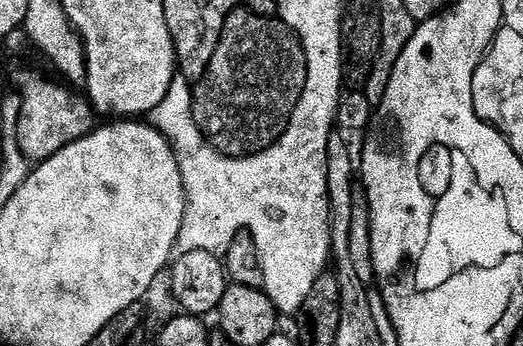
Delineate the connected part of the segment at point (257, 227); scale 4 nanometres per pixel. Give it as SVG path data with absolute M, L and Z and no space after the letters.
M329 51L325 59L329 59L325 67L313 67L313 75L308 75L308 90L304 102L291 117L283 137L273 147L268 147L260 155L251 155L248 159L230 159L209 144L209 140L193 119L194 88L184 74L174 75L171 89L167 89L167 97L163 97L163 101L159 101L159 105L151 112L152 126L173 146L179 169L185 167L183 183L189 183L189 190L185 192L183 225L173 246L174 256L186 255L192 251L206 251L220 256L228 251L231 241L235 241L237 235L242 232L252 235L265 270L263 290L282 316L296 316L300 312L315 281L320 275L326 274L328 267L325 266L328 263L330 266L331 248L335 242L333 227L329 224L331 192L328 143L338 122L338 108L343 96L343 55L333 55L333 51Z

